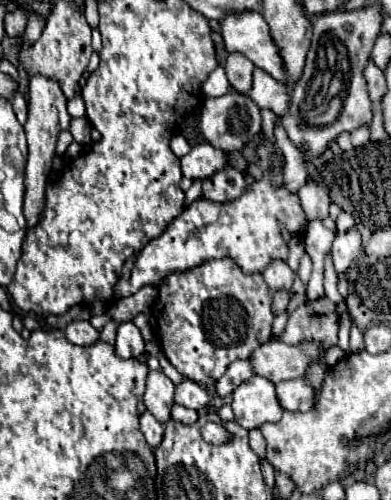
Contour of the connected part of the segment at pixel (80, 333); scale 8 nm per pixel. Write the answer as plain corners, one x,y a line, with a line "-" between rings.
70,322
66,328
66,338
72,344
90,346
100,338
100,332
90,322

